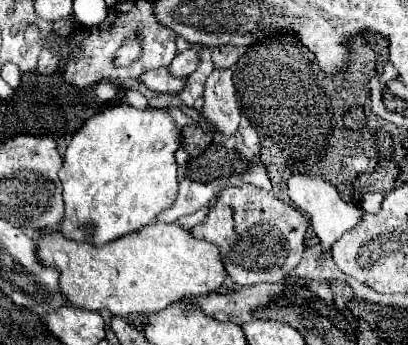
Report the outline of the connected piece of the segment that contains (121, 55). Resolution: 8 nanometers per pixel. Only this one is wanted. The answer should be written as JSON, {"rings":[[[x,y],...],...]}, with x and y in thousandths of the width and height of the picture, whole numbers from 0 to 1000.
{"rings":[[[331,119],[306,125],[306,130],[292,142],[292,154],[287,154],[287,183],[297,183],[297,188],[326,183],[326,177],[341,165],[341,148],[346,148],[346,136],[331,130]]]}

